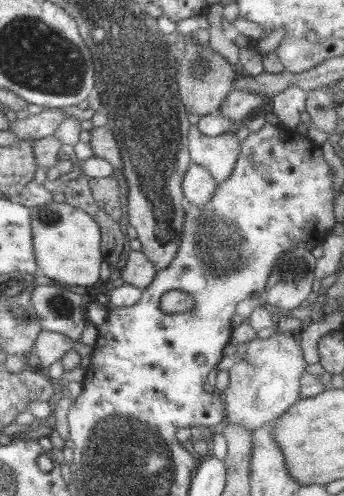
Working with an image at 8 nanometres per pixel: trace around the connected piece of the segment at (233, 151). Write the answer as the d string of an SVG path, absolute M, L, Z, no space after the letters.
M194 119L187 146L192 163L209 170L217 184L223 184L231 176L241 153L241 141L235 134L232 132L225 132L219 136L201 134Z

